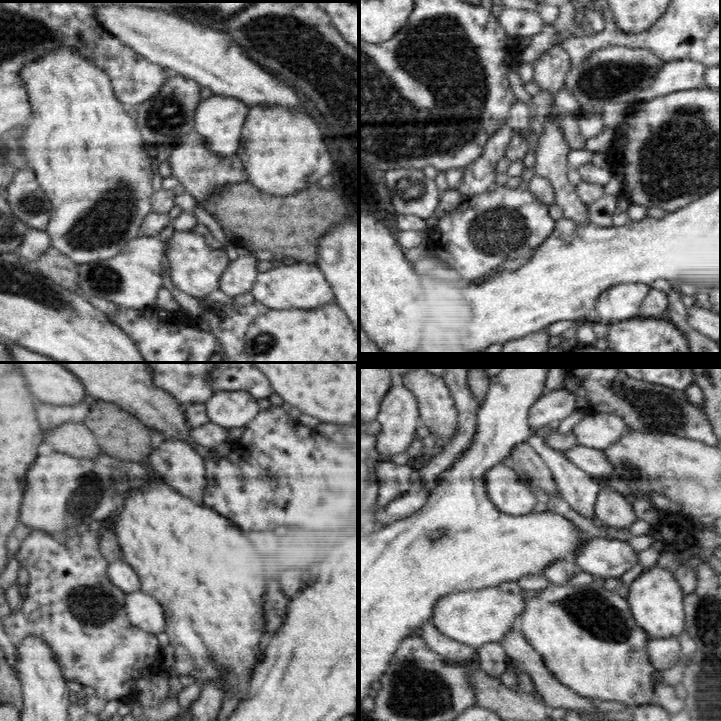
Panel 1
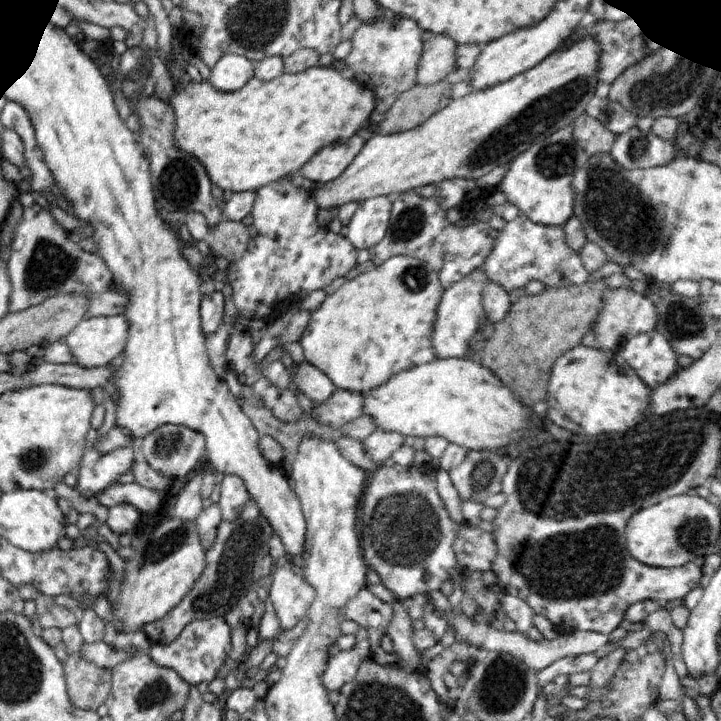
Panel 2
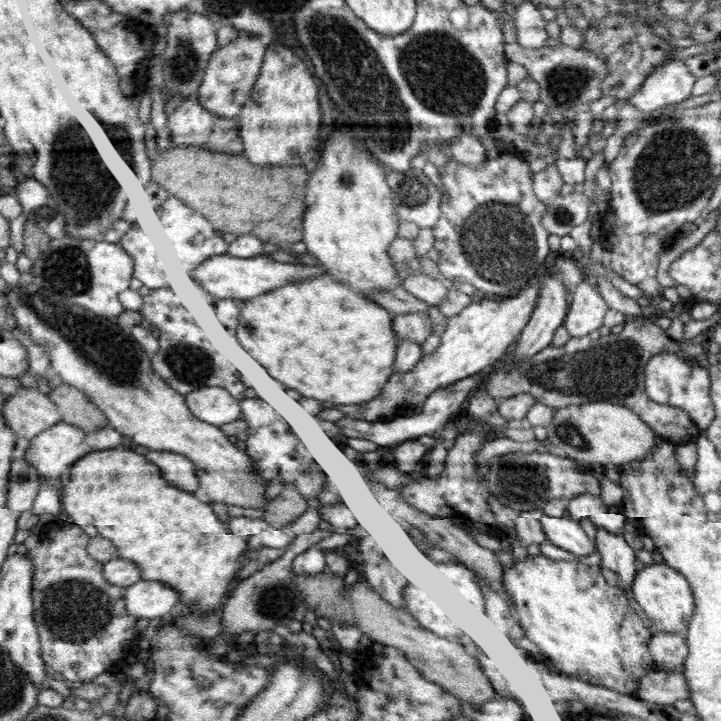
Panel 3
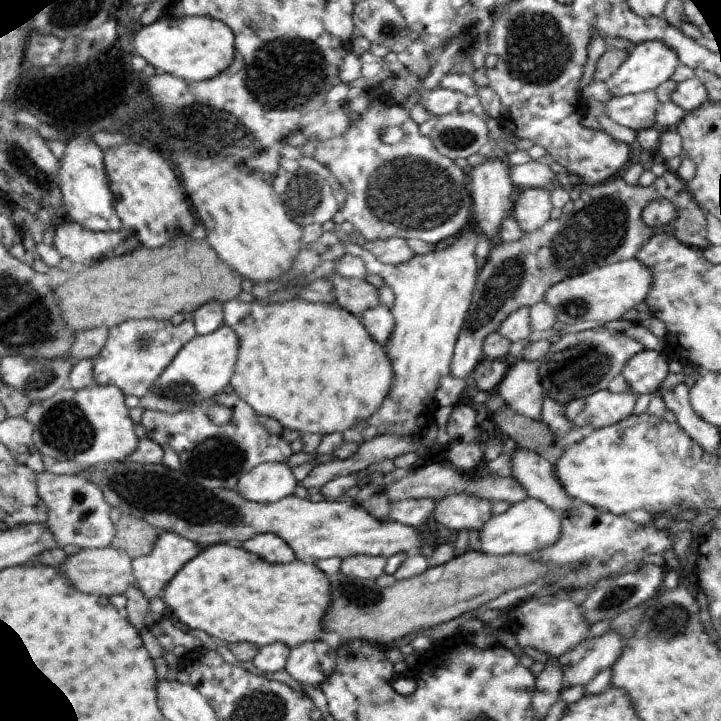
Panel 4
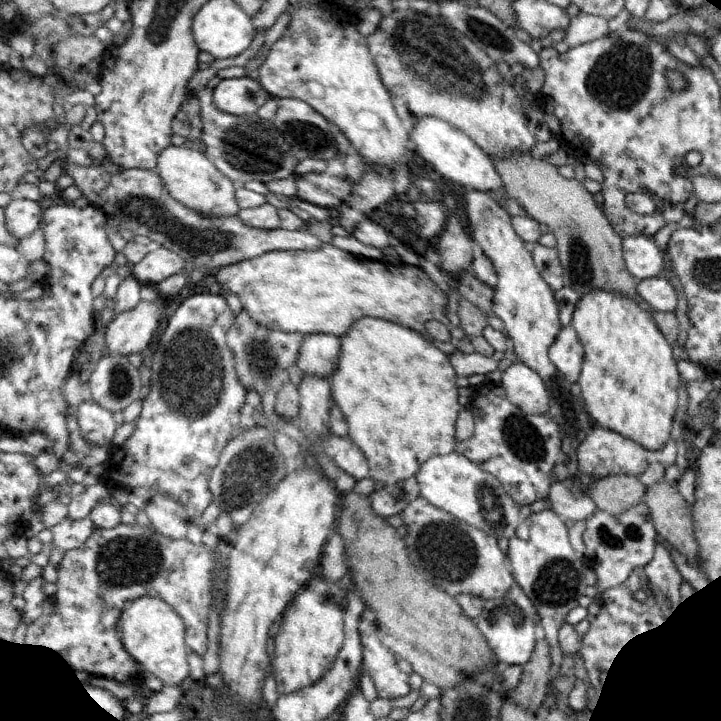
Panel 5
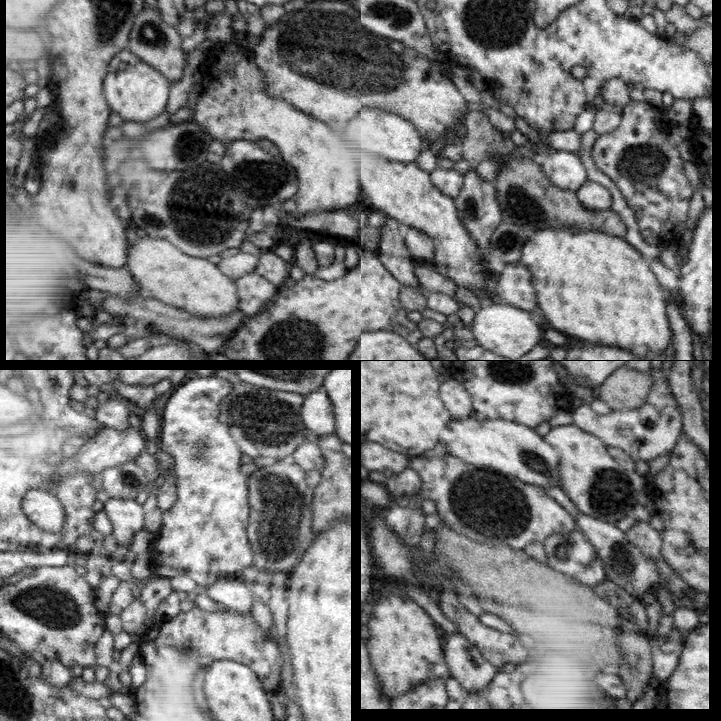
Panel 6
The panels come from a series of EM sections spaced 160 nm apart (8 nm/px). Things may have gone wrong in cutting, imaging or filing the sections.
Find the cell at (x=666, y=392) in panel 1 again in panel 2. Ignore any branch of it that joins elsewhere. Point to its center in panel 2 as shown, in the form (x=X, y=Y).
(x=227, y=587)

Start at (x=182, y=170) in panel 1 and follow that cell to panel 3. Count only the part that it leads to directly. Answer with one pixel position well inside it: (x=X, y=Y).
(x=191, y=123)

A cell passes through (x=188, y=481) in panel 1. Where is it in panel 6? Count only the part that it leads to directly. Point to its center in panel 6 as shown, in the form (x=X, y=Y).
(x=513, y=287)

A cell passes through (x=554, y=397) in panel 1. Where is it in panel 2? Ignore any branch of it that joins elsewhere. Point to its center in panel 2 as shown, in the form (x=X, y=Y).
(x=233, y=498)

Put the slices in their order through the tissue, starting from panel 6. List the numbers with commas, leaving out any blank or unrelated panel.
6, 5, 4, 3, 2, 1

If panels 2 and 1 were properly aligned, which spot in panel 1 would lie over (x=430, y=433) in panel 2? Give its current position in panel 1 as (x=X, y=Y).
(x=395, y=253)

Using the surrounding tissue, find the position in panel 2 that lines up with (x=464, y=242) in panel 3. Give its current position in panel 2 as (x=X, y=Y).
(x=421, y=491)

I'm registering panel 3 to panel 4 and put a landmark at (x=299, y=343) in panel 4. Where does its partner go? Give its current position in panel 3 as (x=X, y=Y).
(x=318, y=313)

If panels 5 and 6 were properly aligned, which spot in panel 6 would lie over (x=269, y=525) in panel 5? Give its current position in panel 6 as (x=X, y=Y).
(x=316, y=556)

